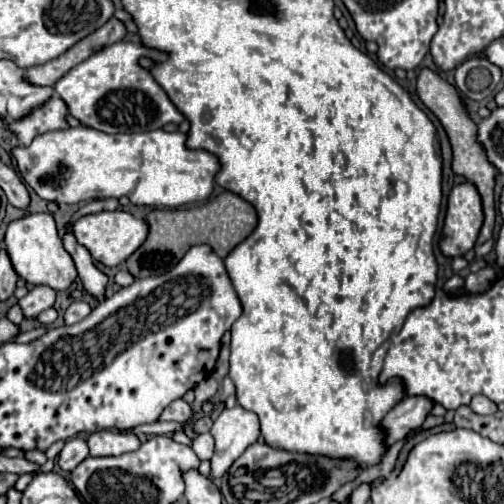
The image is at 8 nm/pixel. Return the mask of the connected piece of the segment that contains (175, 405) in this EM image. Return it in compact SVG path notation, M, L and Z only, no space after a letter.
M177 399L161 413L159 421L187 421L191 417L193 417L191 405L187 405L183 399Z

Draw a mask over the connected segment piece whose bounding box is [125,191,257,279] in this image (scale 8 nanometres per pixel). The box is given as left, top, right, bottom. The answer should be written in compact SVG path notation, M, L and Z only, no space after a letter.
M223 191L215 199L203 203L203 207L199 209L153 209L147 215L147 225L149 235L145 243L125 261L129 273L137 279L167 273L167 269L171 269L183 257L183 253L195 243L211 245L213 251L221 259L225 259L231 253L231 249L255 229L257 213L253 205L241 199L239 195Z

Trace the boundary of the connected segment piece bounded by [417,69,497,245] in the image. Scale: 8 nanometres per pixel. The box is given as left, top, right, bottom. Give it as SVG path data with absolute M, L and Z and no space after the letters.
M421 69L419 71L419 77L417 77L417 95L419 99L435 113L435 117L441 121L449 141L451 141L451 147L453 147L453 173L465 177L467 181L471 181L481 199L483 199L483 215L485 215L485 221L483 221L483 227L481 227L481 233L479 233L479 239L477 243L485 243L487 239L491 239L493 235L493 225L495 225L495 197L493 197L493 187L495 187L495 167L487 161L485 157L485 151L483 147L477 143L477 125L467 117L465 113L465 107L459 99L459 93L453 85L449 85L445 79L441 79L437 73L429 71L429 69Z

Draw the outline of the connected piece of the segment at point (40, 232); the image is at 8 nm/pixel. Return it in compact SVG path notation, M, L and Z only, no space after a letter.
M29 213L21 219L15 219L7 225L5 231L5 251L9 253L9 259L13 263L13 269L21 279L25 279L31 285L49 285L55 291L67 289L75 277L75 265L71 255L65 251L61 237L57 235L55 219L49 213Z

